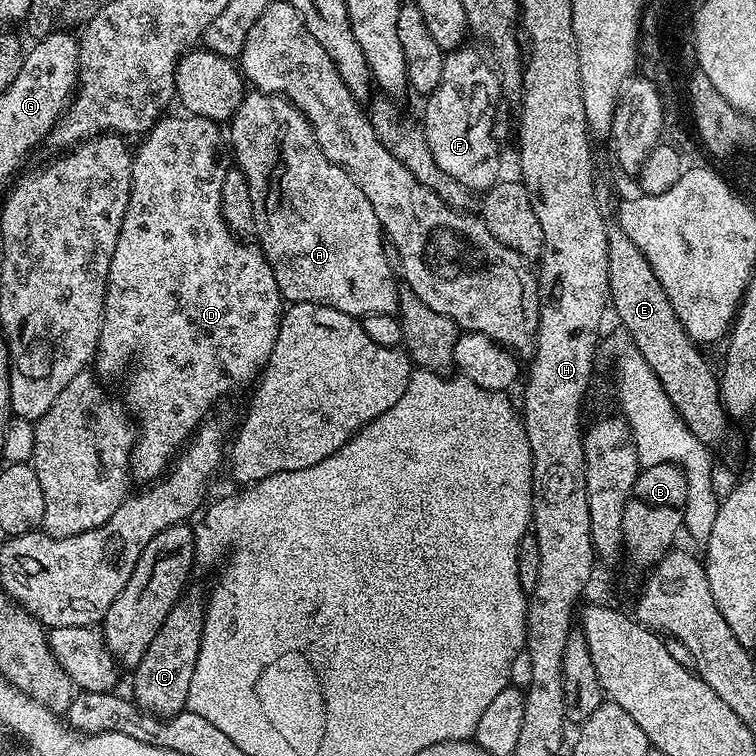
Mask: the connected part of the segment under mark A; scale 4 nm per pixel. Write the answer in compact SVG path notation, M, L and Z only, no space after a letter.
M252 90L245 95L244 101L232 115L230 127L232 127L232 144L236 147L237 161L235 160L235 163L248 180L254 229L256 228L257 234L260 235L258 246L264 251L264 257L270 262L270 266L274 270L274 278L278 278L278 290L284 295L285 301L309 300L312 304L328 304L331 308L337 308L357 318L370 314L395 313L400 307L398 294L401 289L396 285L395 278L392 277L394 264L393 261L392 264L388 261L389 249L386 247L384 230L378 222L378 214L374 214L374 206L370 206L370 198L366 198L366 194L362 194L358 181L341 164L335 164L330 162L330 158L326 158L326 154L322 152L322 146L318 146L318 138L314 134L312 123L285 96L275 96L272 92Z

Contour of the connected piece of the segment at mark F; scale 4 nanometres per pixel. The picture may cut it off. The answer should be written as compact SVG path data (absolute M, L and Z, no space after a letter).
M461 46L445 55L442 66L442 82L438 82L436 89L423 101L422 127L426 142L434 154L434 162L438 162L438 166L442 166L442 170L446 170L446 174L450 174L450 178L456 178L458 182L462 182L462 186L471 188L473 193L483 194L502 176L499 152L501 149L491 134L493 113L498 105L496 95L501 95L502 85L489 57L479 47L477 47L478 49L468 47Z

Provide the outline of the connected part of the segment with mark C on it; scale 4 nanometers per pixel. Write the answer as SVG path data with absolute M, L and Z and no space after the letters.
M189 591L181 596L180 601L166 614L166 622L162 622L162 630L150 642L146 654L142 654L142 662L134 670L136 676L132 680L132 692L137 704L145 712L165 718L185 711L190 694L190 678L194 678L194 666L198 662L198 650L202 646L204 633L205 601L200 600L196 592Z

